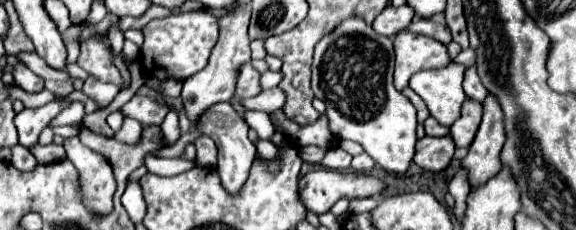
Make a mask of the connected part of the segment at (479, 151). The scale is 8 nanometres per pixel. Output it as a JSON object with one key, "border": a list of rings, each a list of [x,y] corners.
{"border":[[[488,94],[482,106],[484,106],[482,124],[476,132],[468,156],[462,160],[462,166],[468,170],[470,186],[478,186],[488,178],[496,176],[496,172],[502,166],[500,152],[506,142],[504,112],[498,104],[498,98],[494,98],[494,94]]]}

